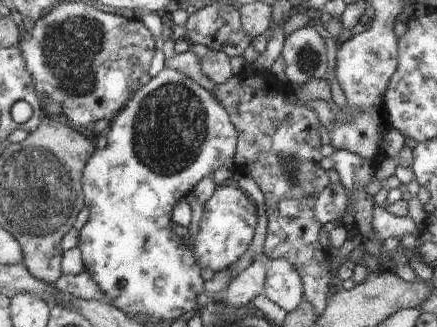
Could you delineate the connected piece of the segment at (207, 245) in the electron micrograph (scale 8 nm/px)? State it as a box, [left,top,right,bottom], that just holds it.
[187,186,257,273]

